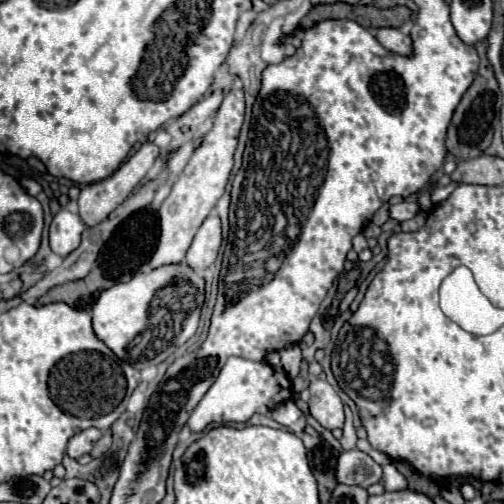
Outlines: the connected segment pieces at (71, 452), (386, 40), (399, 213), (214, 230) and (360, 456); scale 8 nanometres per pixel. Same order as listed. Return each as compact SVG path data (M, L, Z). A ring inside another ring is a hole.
M93 427L75 433L67 443L67 455L73 457L73 459L79 459L81 455L85 455L85 453L89 453L93 449L97 439L101 439L101 431L93 429Z
M379 27L379 29L375 29L375 37L385 49L389 49L397 55L411 55L411 37L403 35L399 29Z
M403 201L399 205L391 205L389 207L389 217L395 219L395 221L407 221L407 219L413 219L415 215L419 213L419 205L415 201Z
M211 213L199 227L197 235L193 237L185 261L193 269L205 269L217 259L219 247L221 247L221 221L217 213Z
M359 449L345 451L339 457L337 463L337 481L339 483L349 483L349 485L359 485L367 489L373 483L379 483L383 477L383 469L379 463L375 463L367 453Z

